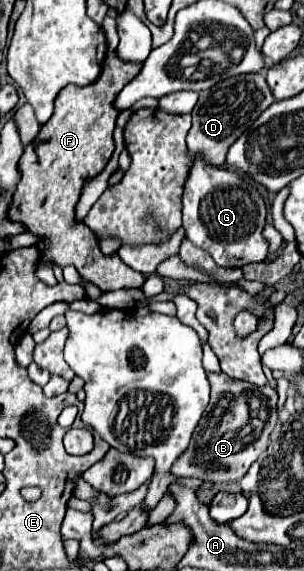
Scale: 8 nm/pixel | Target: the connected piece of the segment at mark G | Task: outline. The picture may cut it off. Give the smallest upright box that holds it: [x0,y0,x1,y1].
[183,161,267,267]

